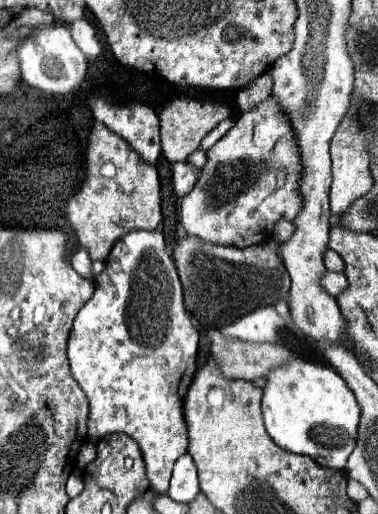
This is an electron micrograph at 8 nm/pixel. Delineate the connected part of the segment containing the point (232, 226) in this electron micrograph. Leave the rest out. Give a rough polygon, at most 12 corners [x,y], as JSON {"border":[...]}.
{"border":[[272,97],[208,151],[180,221],[244,249],[292,221],[292,133]]}

